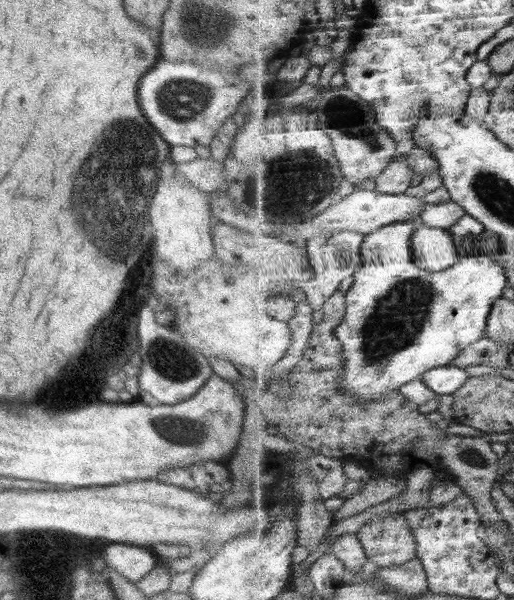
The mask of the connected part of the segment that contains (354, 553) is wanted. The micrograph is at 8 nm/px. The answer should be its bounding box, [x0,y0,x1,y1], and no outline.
[330,533,367,576]

